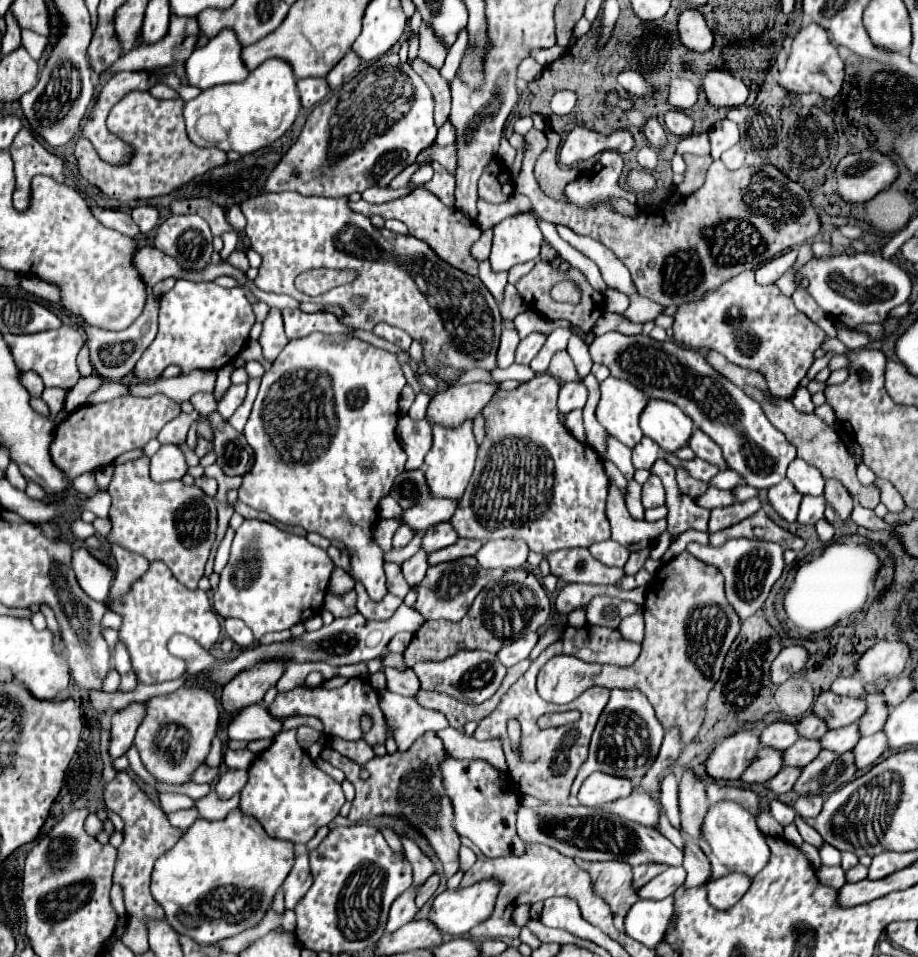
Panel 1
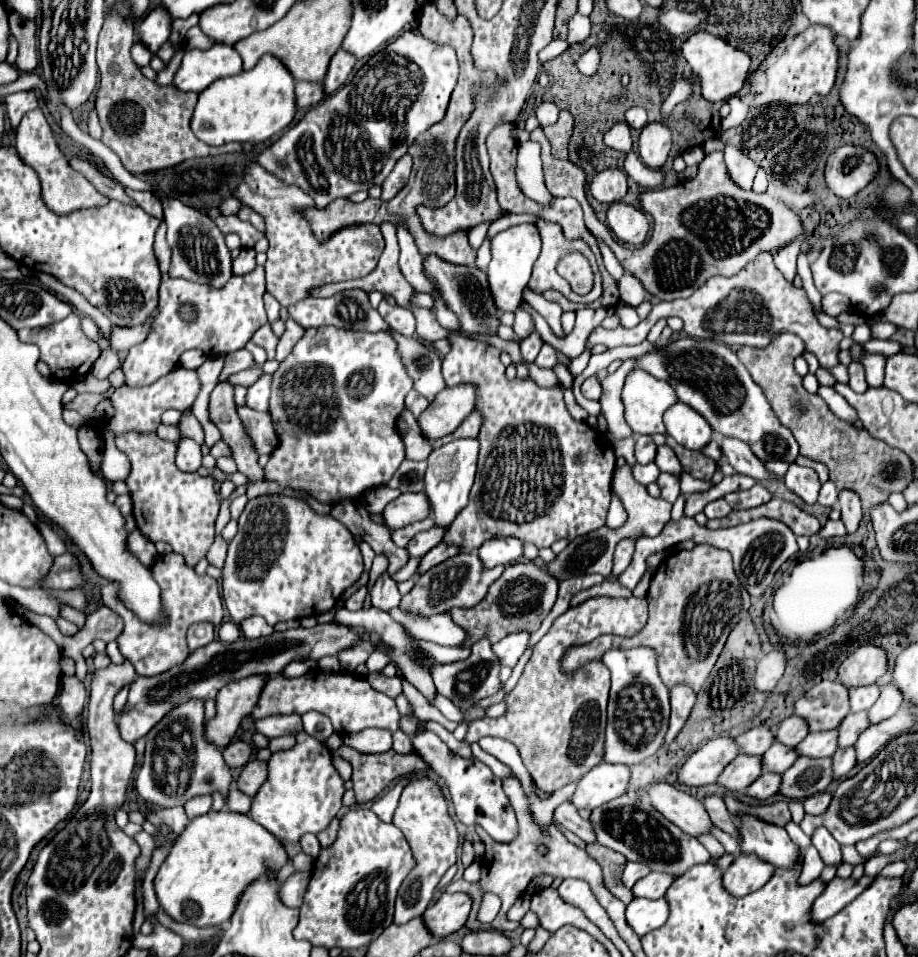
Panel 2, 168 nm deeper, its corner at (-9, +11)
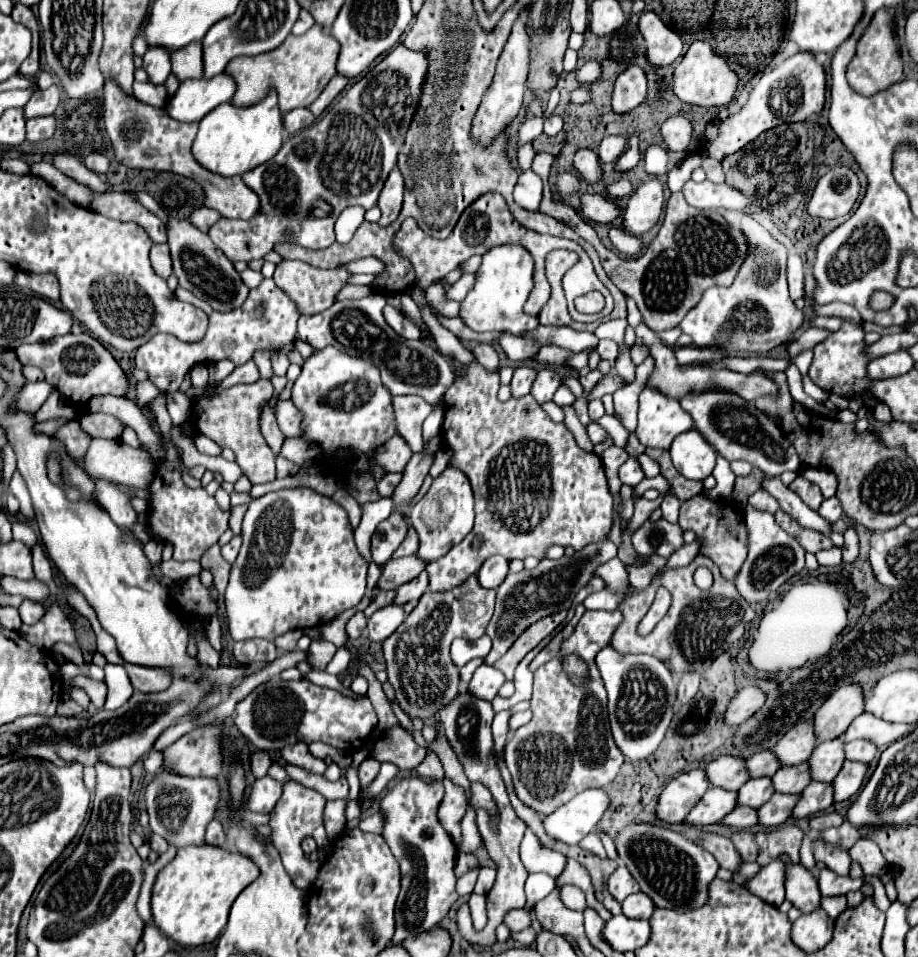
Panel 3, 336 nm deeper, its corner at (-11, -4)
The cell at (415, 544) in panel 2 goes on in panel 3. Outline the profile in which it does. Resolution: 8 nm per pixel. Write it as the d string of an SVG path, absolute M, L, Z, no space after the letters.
M415 555L403 557L403 559L389 559L387 565L383 565L383 569L381 569L377 589L381 589L381 591L397 589L403 583L415 579L423 569L425 569L423 561L417 559Z

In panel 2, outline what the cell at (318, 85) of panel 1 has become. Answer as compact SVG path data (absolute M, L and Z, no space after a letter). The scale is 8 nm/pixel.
M299 80L295 84L295 96L297 96L297 106L299 108L309 108L309 106L319 104L325 98L325 92L323 92L321 82Z

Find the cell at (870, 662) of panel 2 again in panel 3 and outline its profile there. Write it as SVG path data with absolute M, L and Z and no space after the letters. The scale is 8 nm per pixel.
M859 685L839 687L815 713L813 731L817 741L831 741L841 737L849 723L863 711L865 695Z

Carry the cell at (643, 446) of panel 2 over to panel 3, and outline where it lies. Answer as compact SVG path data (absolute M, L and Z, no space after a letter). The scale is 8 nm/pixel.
M629 457L629 459L619 467L619 479L621 479L623 485L635 487L643 477L645 477L645 475L643 475L643 471L641 471L641 467L639 467L639 463L637 463L635 457Z

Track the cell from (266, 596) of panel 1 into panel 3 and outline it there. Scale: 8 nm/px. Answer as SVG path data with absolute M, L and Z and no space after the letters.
M307 487L281 489L257 497L249 503L243 519L243 545L237 561L233 563L229 585L225 591L227 627L233 641L243 639L267 639L291 631L323 625L335 619L345 609L355 607L367 589L367 567L369 563L361 557L353 541L353 529L347 511L331 497L319 495Z

